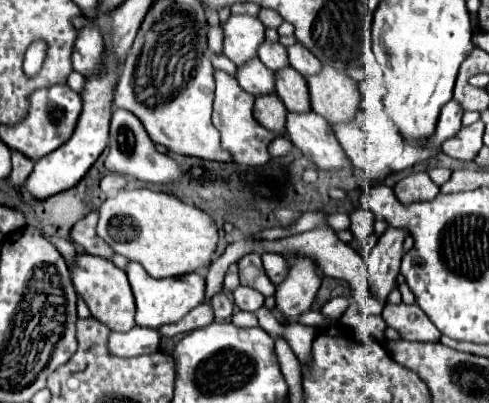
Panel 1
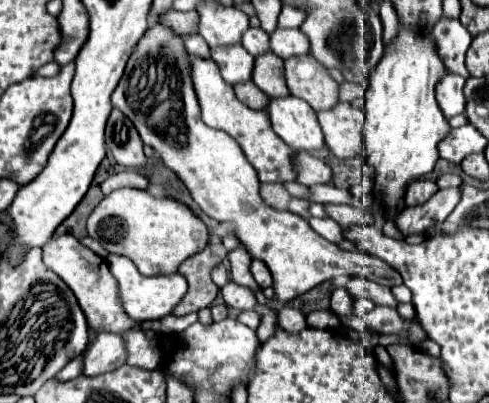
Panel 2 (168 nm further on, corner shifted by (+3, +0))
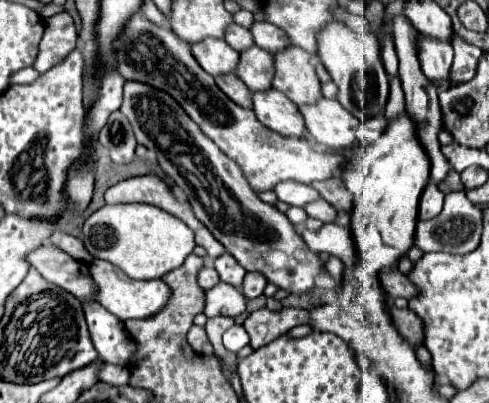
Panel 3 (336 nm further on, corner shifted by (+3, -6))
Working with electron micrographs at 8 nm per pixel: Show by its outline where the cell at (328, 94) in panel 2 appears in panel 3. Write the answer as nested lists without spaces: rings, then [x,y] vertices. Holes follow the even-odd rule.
[[[295,45],[273,55],[273,87],[285,93],[297,105],[315,103],[317,99],[321,99],[319,79],[315,75],[311,59],[313,57],[307,51]]]

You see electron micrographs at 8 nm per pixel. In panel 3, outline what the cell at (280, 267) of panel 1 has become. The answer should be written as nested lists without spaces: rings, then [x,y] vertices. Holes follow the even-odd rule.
[[[247,273],[243,279],[243,295],[247,299],[255,299],[259,295],[263,295],[263,289],[267,285],[267,279],[261,273]]]

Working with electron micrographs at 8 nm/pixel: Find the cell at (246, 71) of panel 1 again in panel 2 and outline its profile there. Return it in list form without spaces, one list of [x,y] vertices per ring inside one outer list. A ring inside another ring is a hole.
[[[233,45],[227,49],[211,49],[211,57],[219,65],[221,75],[229,85],[251,81],[255,57],[249,55],[247,49],[243,49],[241,45]]]

